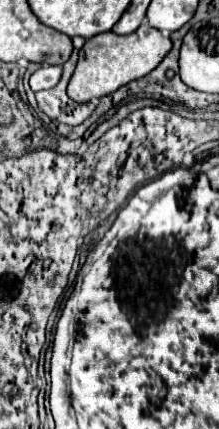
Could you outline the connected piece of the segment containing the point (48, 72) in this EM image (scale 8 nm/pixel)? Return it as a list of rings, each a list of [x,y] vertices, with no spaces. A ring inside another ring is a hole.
[[[43,65],[41,69],[37,69],[33,75],[31,75],[31,89],[33,91],[41,91],[41,89],[51,89],[59,83],[61,79],[61,67],[57,65]]]

